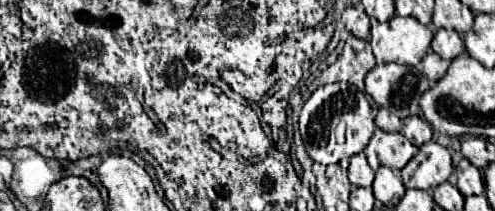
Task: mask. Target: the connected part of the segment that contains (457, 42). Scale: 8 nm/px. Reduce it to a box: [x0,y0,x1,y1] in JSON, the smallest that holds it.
[431,29,465,61]

